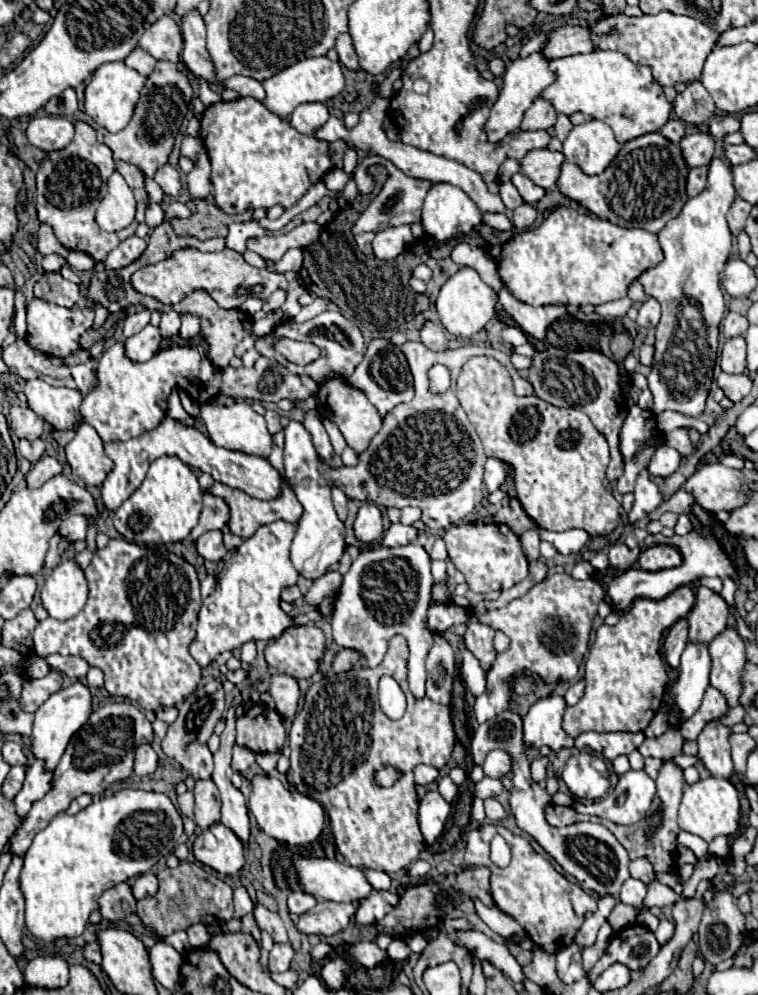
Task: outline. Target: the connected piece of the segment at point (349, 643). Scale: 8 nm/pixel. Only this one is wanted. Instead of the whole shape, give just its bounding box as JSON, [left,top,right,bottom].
[332,543,434,699]

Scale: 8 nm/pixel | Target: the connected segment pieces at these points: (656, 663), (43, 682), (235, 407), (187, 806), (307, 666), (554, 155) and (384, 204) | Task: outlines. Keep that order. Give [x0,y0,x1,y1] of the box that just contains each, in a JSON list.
[[562,587,694,737],[22,671,62,711],[200,401,272,459],[178,791,194,817],[264,625,324,679],[520,149,564,189],[352,157,432,237]]

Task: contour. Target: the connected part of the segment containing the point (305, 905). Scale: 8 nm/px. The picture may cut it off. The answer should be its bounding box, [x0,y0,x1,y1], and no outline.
[288,891,316,915]

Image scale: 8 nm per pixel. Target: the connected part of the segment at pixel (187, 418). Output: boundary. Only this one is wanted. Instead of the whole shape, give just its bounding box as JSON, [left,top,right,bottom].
[168,391,194,425]

